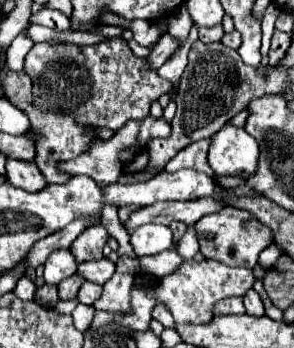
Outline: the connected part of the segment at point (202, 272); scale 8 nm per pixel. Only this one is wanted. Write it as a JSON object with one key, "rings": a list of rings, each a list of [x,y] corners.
{"rings":[[[190,259],[190,261],[184,261],[176,273],[160,279],[152,289],[132,289],[132,313],[114,315],[106,311],[96,311],[92,327],[100,327],[104,323],[116,321],[128,329],[146,331],[152,319],[152,307],[156,303],[164,303],[172,311],[176,323],[208,323],[212,319],[214,303],[218,303],[224,297],[244,297],[248,289],[252,289],[252,285],[254,285],[254,275],[250,269],[228,267],[214,259],[204,259],[202,263],[196,263],[194,259]]]}

